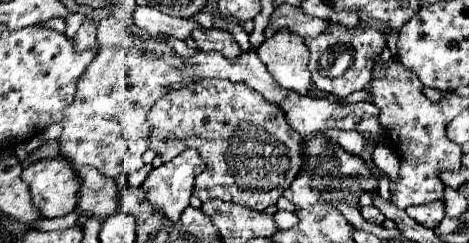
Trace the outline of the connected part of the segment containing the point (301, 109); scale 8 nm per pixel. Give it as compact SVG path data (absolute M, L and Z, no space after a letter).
M289 91L289 99L285 103L281 103L281 111L289 123L289 127L293 127L293 131L299 131L301 135L309 135L313 131L325 131L325 129L345 129L345 131L359 131L359 133L371 133L379 143L385 141L385 131L381 129L379 121L377 121L377 107L373 103L365 103L359 101L355 105L339 105L337 99L315 99L309 95L299 95L295 91Z

